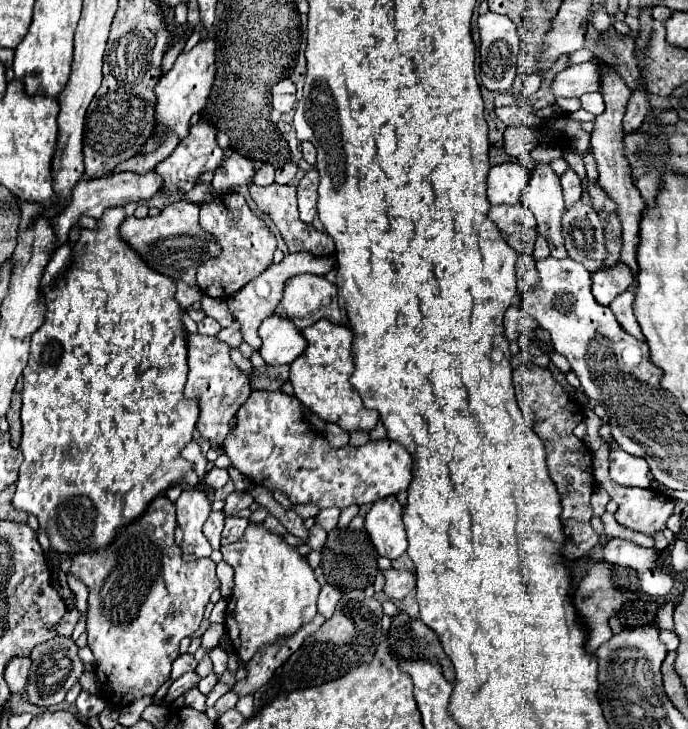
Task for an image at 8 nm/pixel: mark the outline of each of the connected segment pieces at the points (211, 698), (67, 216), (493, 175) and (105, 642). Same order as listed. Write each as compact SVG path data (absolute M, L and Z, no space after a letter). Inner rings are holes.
M219 680L219 682L215 684L215 688L213 688L213 692L207 696L207 706L213 706L213 704L215 704L215 702L225 694L225 692L229 692L229 690L231 690L231 686Z
M151 170L147 174L137 174L137 172L117 172L117 174L111 174L111 176L105 176L101 180L93 180L93 182L79 182L75 188L73 188L73 200L71 204L59 214L53 218L53 228L55 228L55 234L57 234L57 242L59 244L65 244L67 242L67 234L71 230L73 224L77 224L77 220L85 214L89 214L91 218L101 218L101 214L107 210L107 208L113 208L113 206L125 206L129 202L139 202L139 200L151 200L159 190L163 188L163 178Z
M521 162L497 164L487 176L487 198L491 204L519 204L527 184L529 172Z
M161 494L161 496L157 496L157 498L149 504L149 508L145 510L145 514L139 516L139 518L137 518L135 522L131 522L129 526L125 526L125 528L117 534L117 538L113 540L113 544L109 544L105 550L93 552L93 554L79 554L79 556L73 558L71 572L73 572L83 584L87 584L87 588L89 588L87 634L89 634L89 648L91 648L91 652L93 652L93 656L95 656L95 674L97 674L97 678L99 678L99 682L101 682L101 694L103 694L103 698L105 698L109 704L113 704L113 706L127 706L127 704L131 704L131 702L135 702L135 700L139 700L139 698L143 698L143 696L147 696L147 694L155 694L155 692L161 688L161 684L165 684L165 682L169 680L169 676L171 676L171 664L173 664L173 660L179 656L179 642L181 642L185 636L191 636L191 634L199 628L199 624L201 624L201 620L203 620L203 610L205 610L205 606L207 606L207 602L209 602L209 596L211 596L213 590L219 588L219 580L217 580L217 576L215 576L215 562L213 562L211 558L201 558L201 560L197 560L197 562L185 562L185 560L181 558L181 548L173 542L173 530L175 530L175 526L177 526L177 522L175 522L175 504L173 504L167 496Z

